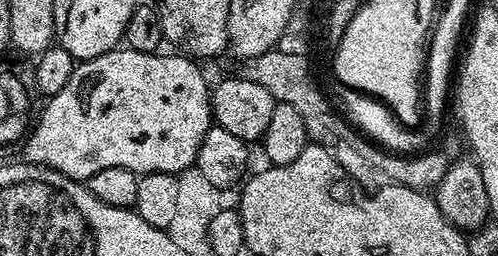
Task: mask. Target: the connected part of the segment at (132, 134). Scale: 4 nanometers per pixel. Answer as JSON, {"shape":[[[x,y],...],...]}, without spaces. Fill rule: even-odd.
{"shape":[[[128,46],[118,47],[112,52],[104,52],[101,56],[96,56],[90,60],[80,61],[74,67],[71,79],[67,81],[67,86],[59,90],[59,94],[48,97],[24,141],[24,159],[30,164],[42,164],[45,168],[55,170],[59,174],[69,176],[73,180],[88,182],[99,170],[107,170],[107,166],[123,166],[127,170],[138,174],[147,172],[171,172],[181,173],[185,168],[192,168],[197,162],[197,151],[203,142],[203,134],[211,127],[211,88],[205,85],[205,76],[196,68],[194,61],[185,54],[173,54],[177,56],[161,56],[157,52],[137,52]]]}

